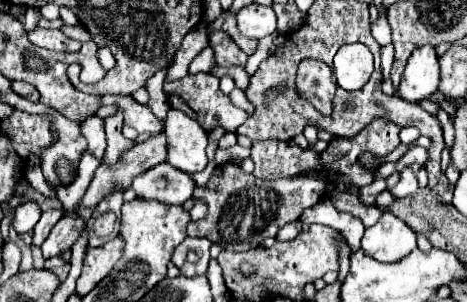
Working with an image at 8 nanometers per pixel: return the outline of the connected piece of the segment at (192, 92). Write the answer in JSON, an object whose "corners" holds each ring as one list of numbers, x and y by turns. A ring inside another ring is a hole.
{"corners":[[196,74,196,76,184,76,182,80,176,82,164,82,164,92,170,100,170,106,180,108,184,114,200,122,200,126,206,132,210,132,218,124,224,126,226,132,234,132,240,126,240,122,248,118,248,114,242,108,234,106,232,100,226,94,222,94,222,90,218,88,218,76,214,74]]}

